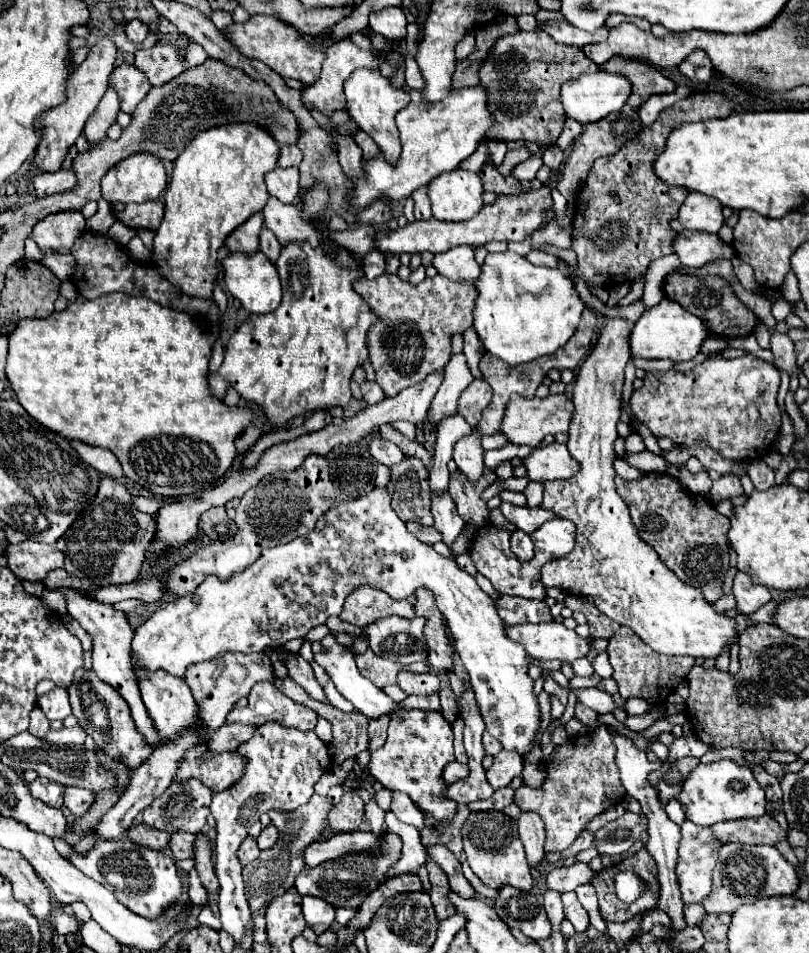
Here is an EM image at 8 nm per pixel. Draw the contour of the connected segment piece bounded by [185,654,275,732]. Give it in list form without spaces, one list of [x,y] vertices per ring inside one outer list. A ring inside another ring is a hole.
[[[223,654],[209,662],[197,662],[187,668],[185,682],[189,684],[193,698],[199,706],[199,728],[201,732],[215,732],[219,726],[225,724],[225,718],[233,704],[247,696],[255,682],[275,682],[273,662],[267,654]]]

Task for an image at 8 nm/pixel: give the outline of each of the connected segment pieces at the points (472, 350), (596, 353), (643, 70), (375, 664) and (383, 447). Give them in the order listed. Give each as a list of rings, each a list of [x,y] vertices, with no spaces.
[[[469,328],[469,330],[463,334],[463,340],[465,340],[463,354],[465,354],[465,358],[467,358],[467,366],[469,366],[471,374],[473,374],[475,378],[483,378],[483,376],[481,376],[481,370],[479,370],[479,360],[481,360],[481,356],[483,356],[483,346],[481,346],[481,342],[479,342],[477,338],[479,338],[479,336],[475,334],[473,328]]]
[[[611,318],[601,330],[595,348],[581,364],[575,388],[573,388],[573,418],[569,424],[569,442],[567,448],[575,460],[579,460],[579,472],[567,480],[563,486],[559,482],[547,482],[547,492],[543,496],[543,504],[559,504],[559,516],[565,510],[565,518],[577,526],[577,544],[571,554],[551,560],[541,568],[541,582],[545,588],[561,588],[571,592],[573,596],[593,598],[595,606],[615,620],[621,626],[629,626],[649,648],[659,654],[685,654],[693,658],[717,658],[725,644],[733,644],[737,640],[735,620],[725,614],[717,614],[711,604],[707,604],[701,596],[701,590],[687,586],[681,582],[671,570],[659,560],[655,550],[645,544],[631,522],[629,508],[623,498],[615,490],[615,470],[613,460],[617,458],[613,450],[613,442],[617,440],[617,422],[621,408],[621,390],[623,390],[623,370],[629,362],[629,322],[623,318]]]
[[[611,58],[607,60],[603,66],[599,66],[605,72],[611,74],[621,74],[631,82],[631,96],[629,96],[629,104],[633,108],[639,108],[641,104],[647,102],[647,98],[657,92],[653,90],[653,82],[663,82],[663,92],[671,92],[675,88],[675,84],[665,78],[657,68],[641,62],[641,60],[625,60],[625,58]]]
[[[365,650],[363,654],[357,654],[355,660],[357,660],[359,672],[361,672],[365,678],[369,678],[377,688],[395,684],[397,674],[402,670],[415,673],[429,672],[429,665],[425,662],[402,665],[399,662],[389,662],[389,660],[385,660],[385,658],[379,658],[379,656],[375,656],[371,650]]]
[[[373,438],[373,440],[371,440],[371,444],[369,444],[369,454],[371,454],[377,462],[381,462],[381,464],[385,464],[385,466],[393,466],[393,464],[397,464],[397,462],[403,460],[403,452],[399,450],[399,446],[395,446],[393,442],[383,440],[383,438]]]

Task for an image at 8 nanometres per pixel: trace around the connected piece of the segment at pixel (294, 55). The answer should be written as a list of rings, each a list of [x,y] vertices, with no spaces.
[[[257,14],[245,24],[229,26],[223,34],[239,48],[241,54],[245,54],[249,58],[257,58],[257,60],[265,62],[277,74],[301,80],[305,84],[315,84],[317,82],[317,78],[321,74],[323,58],[327,58],[325,52],[319,46],[309,44],[305,40],[305,36],[299,34],[293,26],[287,26],[285,22],[281,22],[281,20],[273,18],[273,16]]]

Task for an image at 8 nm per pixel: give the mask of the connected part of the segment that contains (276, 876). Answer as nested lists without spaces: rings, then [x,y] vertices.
[[[313,794],[307,804],[299,806],[299,810],[269,812],[271,824],[279,830],[279,842],[275,842],[275,846],[271,846],[271,850],[261,850],[259,858],[243,868],[245,894],[247,894],[247,900],[249,900],[249,906],[253,912],[263,908],[265,902],[269,902],[271,898],[285,894],[293,886],[295,876],[303,870],[303,850],[311,842],[317,842],[321,838],[321,834],[327,832],[329,810],[331,810],[331,802],[325,796]]]

